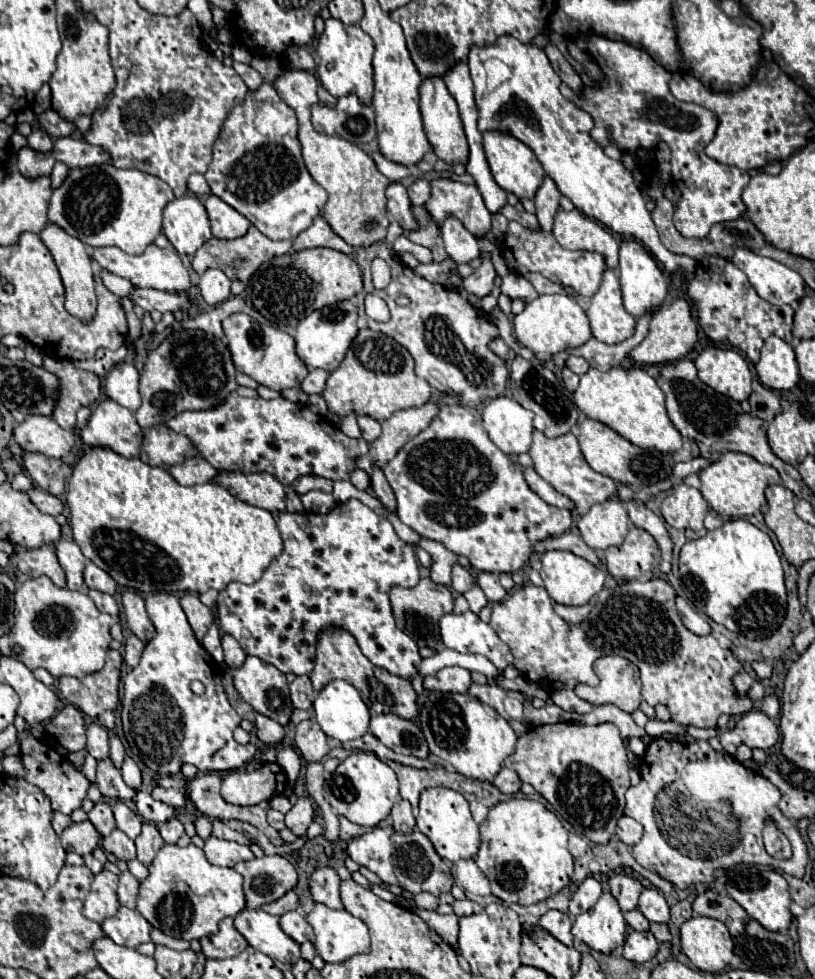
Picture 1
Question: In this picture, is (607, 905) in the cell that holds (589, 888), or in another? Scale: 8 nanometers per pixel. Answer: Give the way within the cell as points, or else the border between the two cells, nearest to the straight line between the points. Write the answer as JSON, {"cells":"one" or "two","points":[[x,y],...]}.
{"cells":"two","points":[[573,918],[581,915],[583,912],[588,912],[597,903],[597,900],[599,900],[599,898],[601,897],[601,894],[604,892],[604,888]]}

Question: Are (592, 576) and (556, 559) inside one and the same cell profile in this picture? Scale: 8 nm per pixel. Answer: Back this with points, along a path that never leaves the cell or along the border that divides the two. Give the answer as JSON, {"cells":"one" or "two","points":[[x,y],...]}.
{"cells":"one","points":[[574,570]]}

